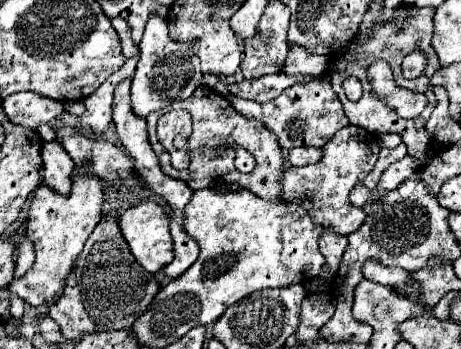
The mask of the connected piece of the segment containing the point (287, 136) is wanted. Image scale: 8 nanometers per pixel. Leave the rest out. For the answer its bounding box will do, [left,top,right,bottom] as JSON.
[229,80,349,150]

